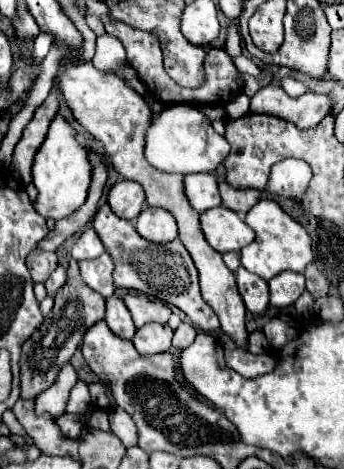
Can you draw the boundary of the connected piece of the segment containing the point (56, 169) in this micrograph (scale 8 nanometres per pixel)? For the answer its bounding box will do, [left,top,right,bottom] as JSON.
[32,114,92,220]

